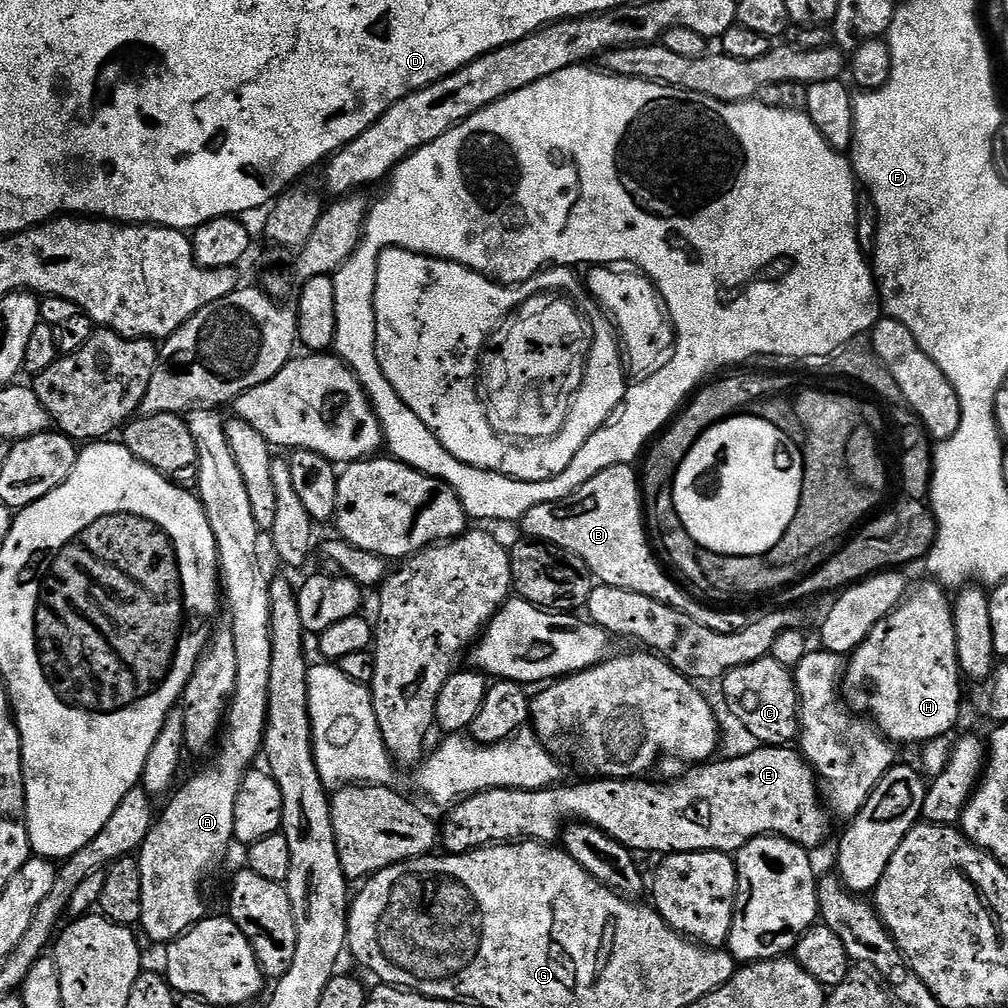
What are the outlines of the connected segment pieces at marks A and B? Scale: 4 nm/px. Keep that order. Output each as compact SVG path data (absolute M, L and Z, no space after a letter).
M197 406L187 413L186 419L190 426L190 434L194 434L194 442L198 446L198 478L195 487L198 489L200 504L206 510L210 530L214 530L218 576L222 581L222 600L226 608L228 604L228 616L232 619L230 627L234 634L234 650L238 661L238 682L234 686L232 699L228 701L222 739L211 757L213 760L197 776L190 777L184 785L181 783L171 793L172 801L165 806L161 816L159 813L155 817L150 834L146 834L144 845L138 849L142 870L142 914L139 927L144 928L145 934L161 946L167 946L173 940L177 940L182 933L194 927L206 915L204 879L219 866L220 859L228 852L228 847L233 847L234 802L238 798L242 778L255 765L252 763L255 762L256 756L258 760L261 755L268 721L272 627L268 589L270 580L269 577L264 577L264 572L260 569L262 529L254 522L254 510L250 510L250 497L246 495L246 482L242 482L242 474L238 471L238 462L234 462L234 454L230 454L230 442L226 442L225 417L219 416L216 412L219 411L212 406Z
M631 464L610 466L610 470L602 470L602 474L594 474L590 482L586 482L574 494L562 498L558 502L542 502L542 506L534 506L534 510L526 510L526 514L518 521L523 535L530 540L539 540L542 544L553 544L562 550L570 550L570 554L578 554L586 562L593 577L599 583L618 586L622 590L634 590L634 594L646 594L646 598L654 598L654 602L662 602L674 610L682 610L694 622L702 622L702 626L710 626L710 630L718 630L718 634L730 634L742 630L750 623L749 617L742 613L723 612L720 608L711 608L708 604L699 604L692 596L687 596L666 573L660 569L652 548L648 545L646 528L646 512L642 507L642 489L637 469Z

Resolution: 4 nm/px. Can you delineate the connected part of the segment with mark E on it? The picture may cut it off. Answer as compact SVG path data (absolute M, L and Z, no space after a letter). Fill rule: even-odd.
M756 746L753 752L744 752L741 756L730 757L729 760L720 759L716 758L711 762L697 763L695 766L689 767L692 769L685 776L680 774L664 782L668 784L651 784L648 778L629 778L626 780L588 778L585 784L561 783L559 786L536 788L534 790L526 790L525 788L487 788L484 792L463 797L463 799L447 809L448 817L445 818L444 824L442 820L438 828L438 840L442 845L443 851L448 854L472 852L475 848L487 848L489 844L515 844L521 840L536 840L540 844L555 845L561 839L561 833L564 829L573 822L588 824L590 827L596 827L598 830L604 831L606 835L609 835L615 842L621 843L622 846L628 848L633 854L640 854L640 852L660 852L659 854L671 854L674 852L726 852L735 854L739 852L742 846L746 846L751 840L759 836L781 836L798 846L815 850L827 838L828 831L832 828L831 822L833 823L833 821L830 819L827 807L822 803L822 792L818 787L818 777L809 766L808 761L800 755L795 747Z

